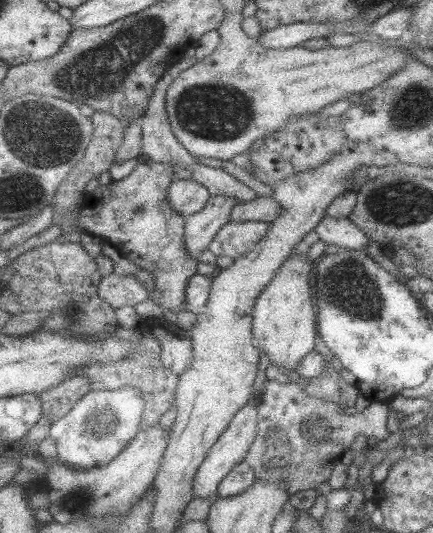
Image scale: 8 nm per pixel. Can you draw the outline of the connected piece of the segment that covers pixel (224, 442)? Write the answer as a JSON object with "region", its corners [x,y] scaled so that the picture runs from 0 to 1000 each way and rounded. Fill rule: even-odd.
{"region":[[[564,758],[522,799],[517,811],[508,814],[506,824],[497,833],[490,833],[487,844],[478,850],[478,859],[462,869],[453,882],[450,899],[446,901],[448,932],[490,932],[503,929],[503,912],[517,893],[545,874],[561,867],[568,857],[573,841],[582,835],[594,814],[594,784],[591,765],[582,758]]]}

